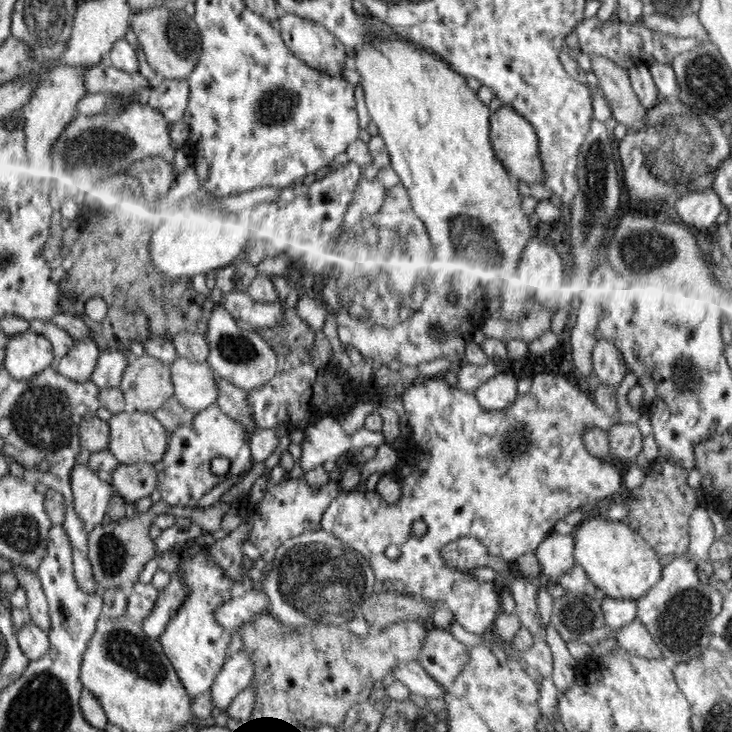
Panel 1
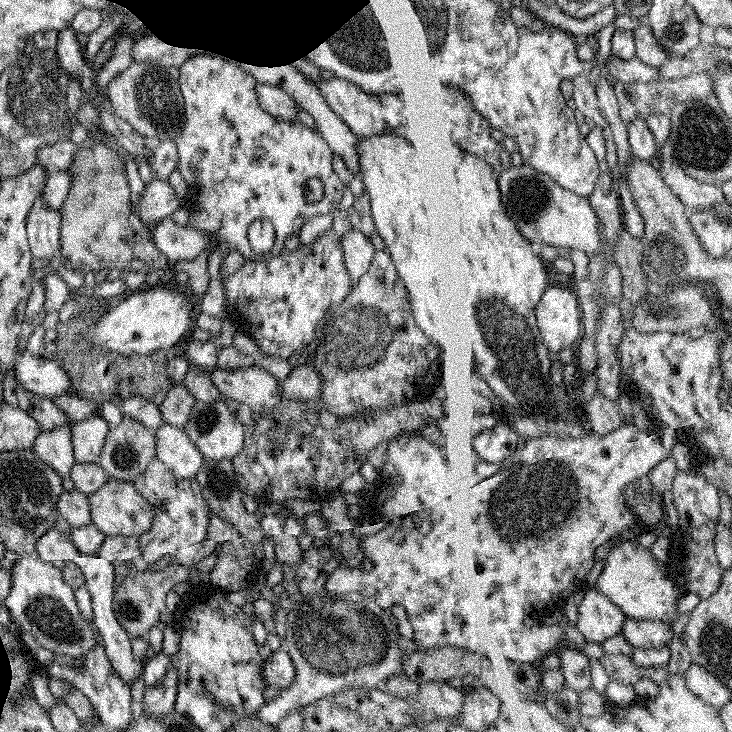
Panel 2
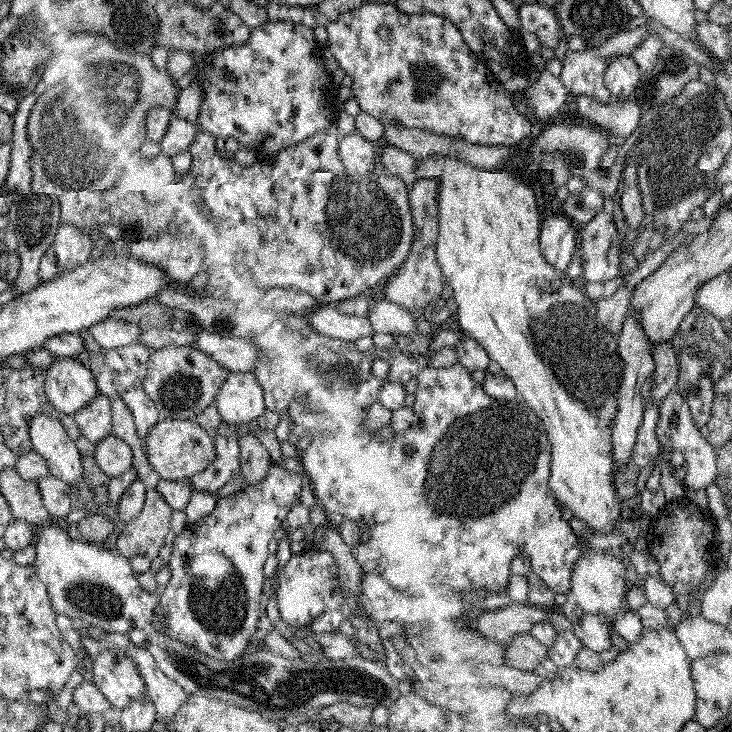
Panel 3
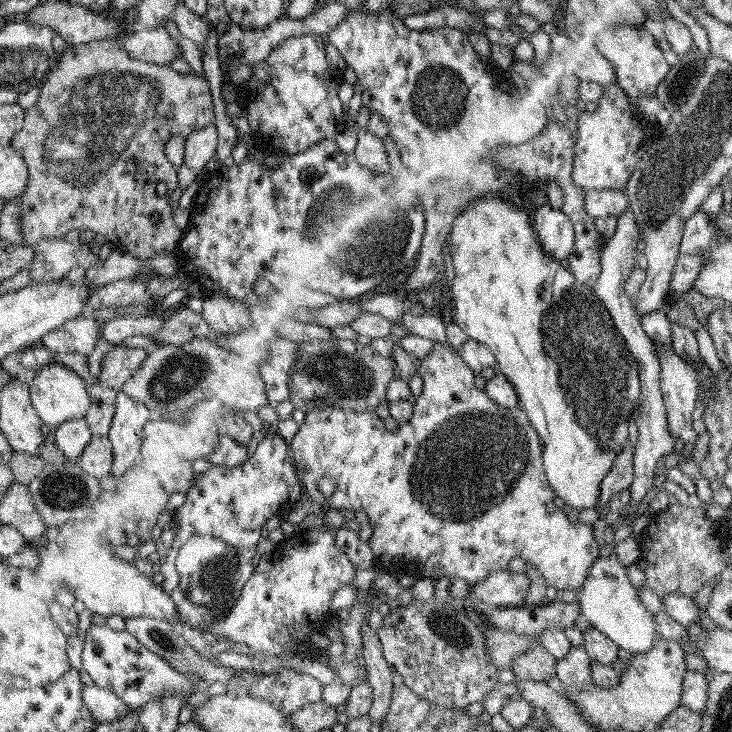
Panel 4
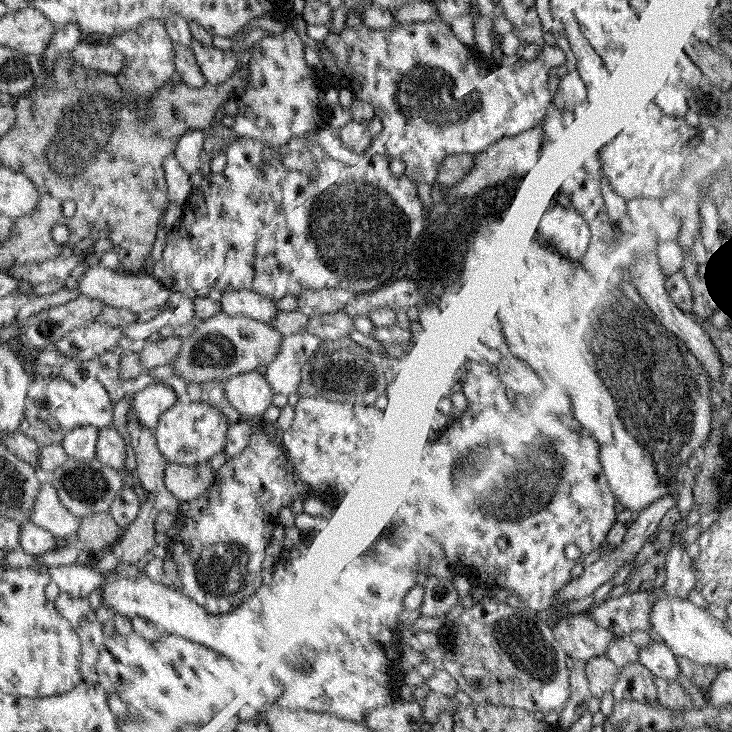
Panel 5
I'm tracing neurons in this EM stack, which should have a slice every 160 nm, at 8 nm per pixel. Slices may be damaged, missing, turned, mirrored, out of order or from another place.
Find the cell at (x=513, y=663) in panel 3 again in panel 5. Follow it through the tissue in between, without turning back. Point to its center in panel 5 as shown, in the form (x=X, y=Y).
(x=603, y=676)

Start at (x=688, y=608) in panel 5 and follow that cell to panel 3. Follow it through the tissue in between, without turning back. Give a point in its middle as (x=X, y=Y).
(x=599, y=581)

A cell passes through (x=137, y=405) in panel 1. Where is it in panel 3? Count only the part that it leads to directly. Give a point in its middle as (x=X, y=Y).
(x=183, y=381)

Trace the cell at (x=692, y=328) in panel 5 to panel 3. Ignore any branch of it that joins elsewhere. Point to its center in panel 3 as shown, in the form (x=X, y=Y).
(x=677, y=428)

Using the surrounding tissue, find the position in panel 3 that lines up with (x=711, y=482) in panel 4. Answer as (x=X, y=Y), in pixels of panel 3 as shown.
(x=715, y=482)

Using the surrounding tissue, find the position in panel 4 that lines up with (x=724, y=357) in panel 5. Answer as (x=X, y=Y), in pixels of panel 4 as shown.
(x=686, y=363)

